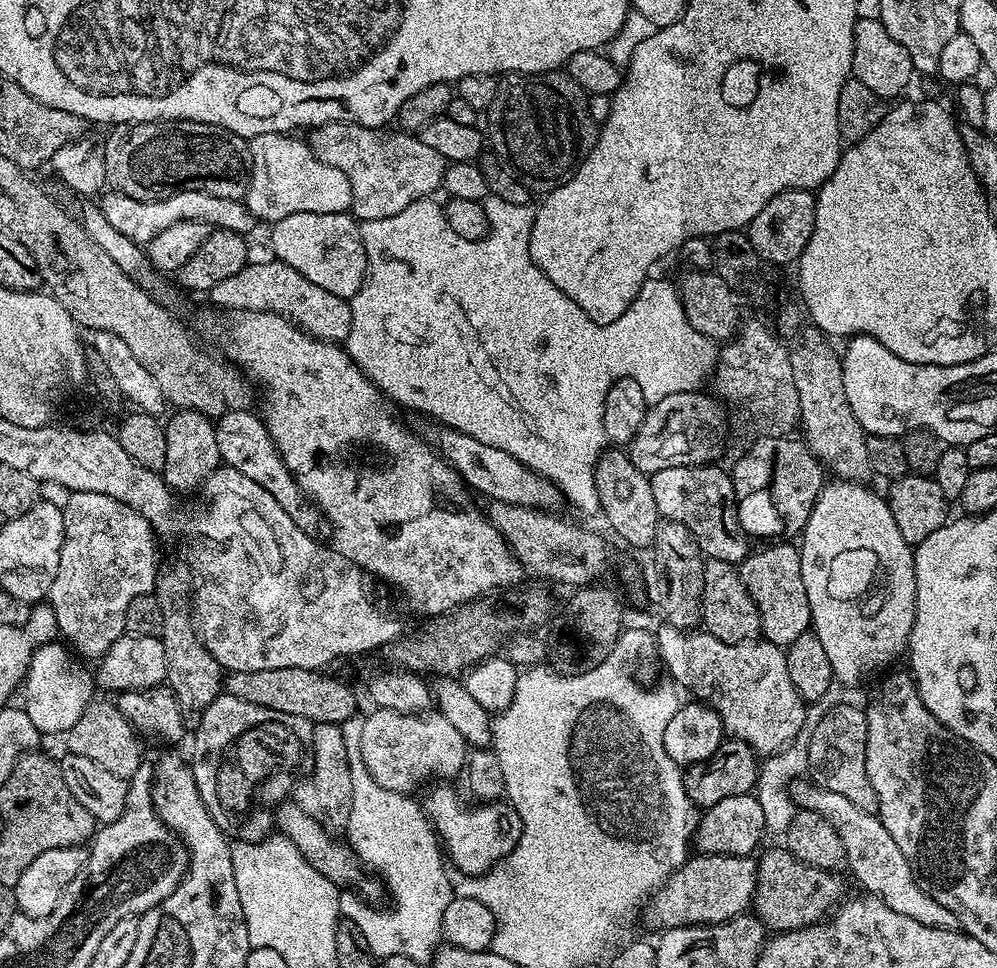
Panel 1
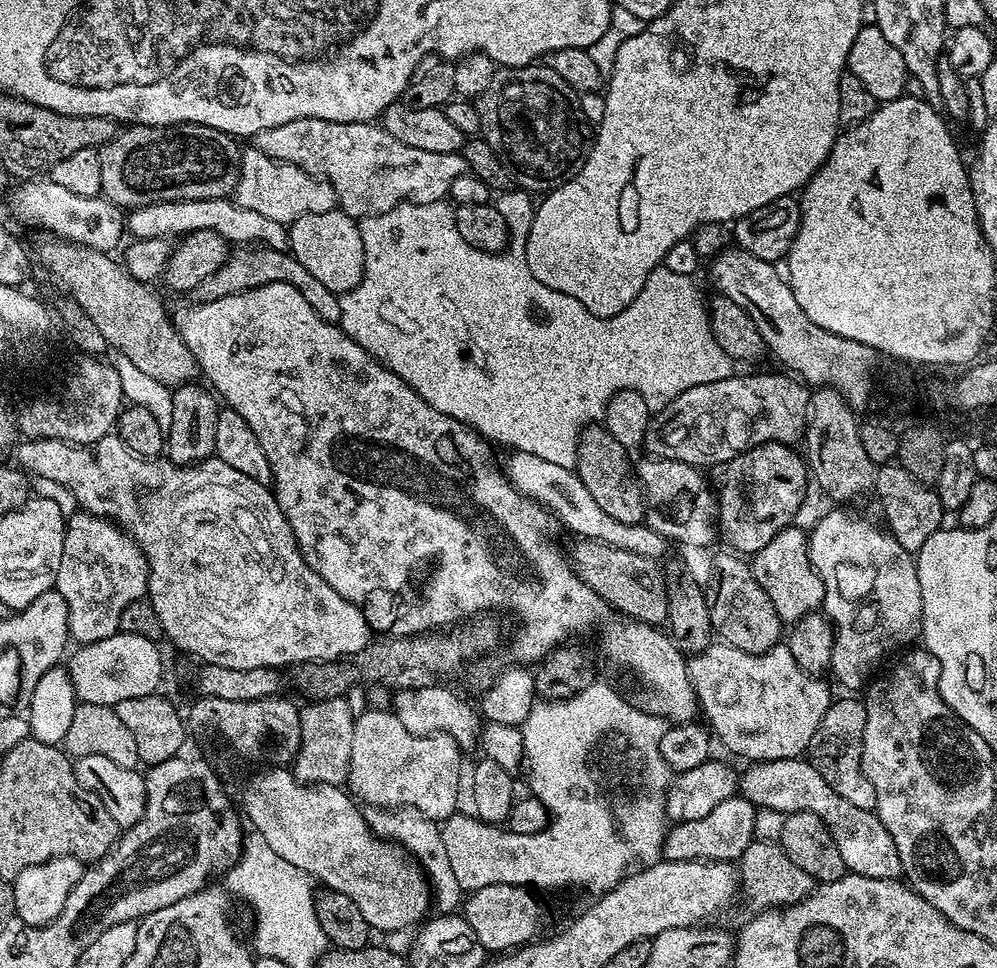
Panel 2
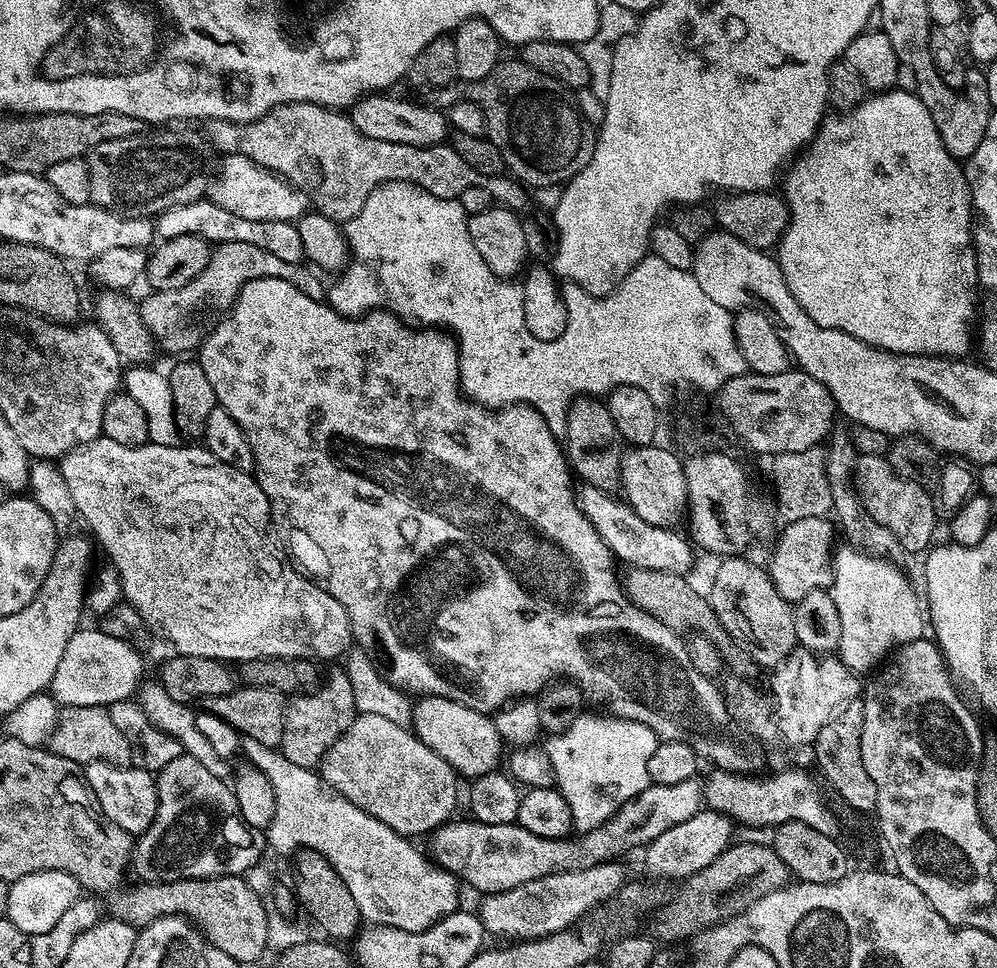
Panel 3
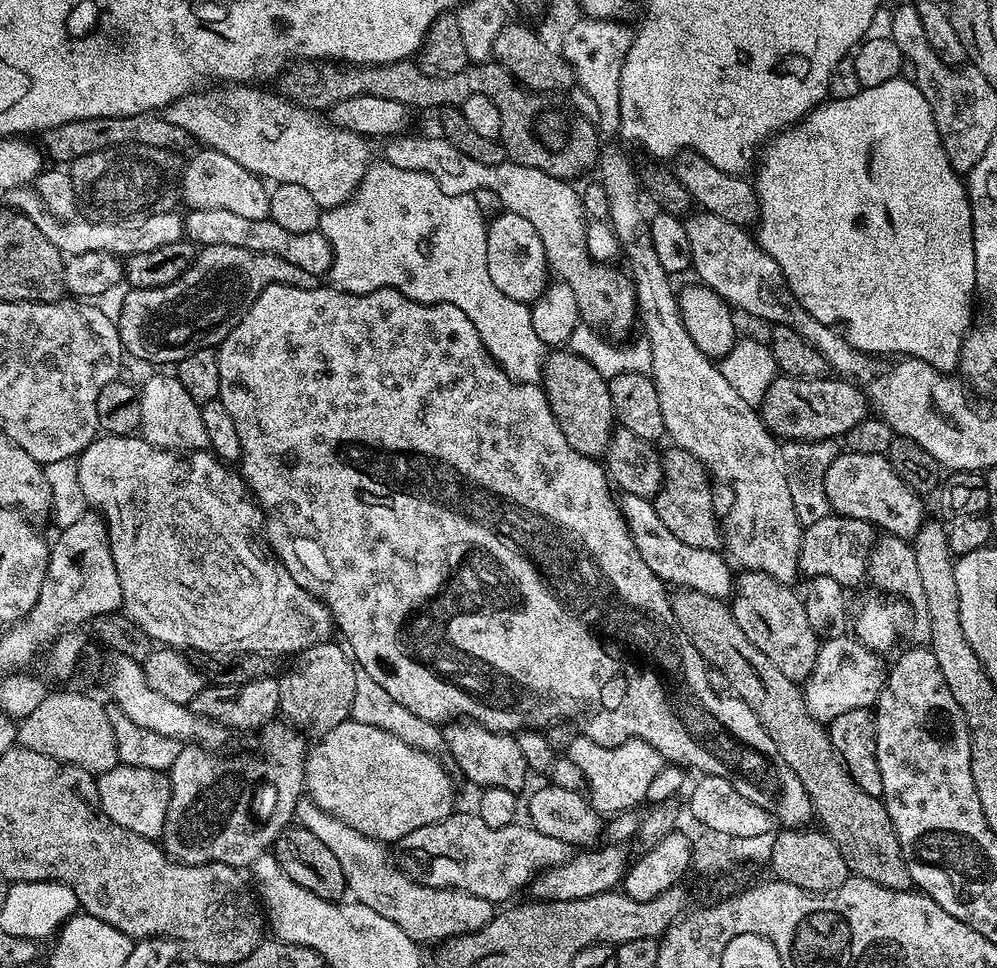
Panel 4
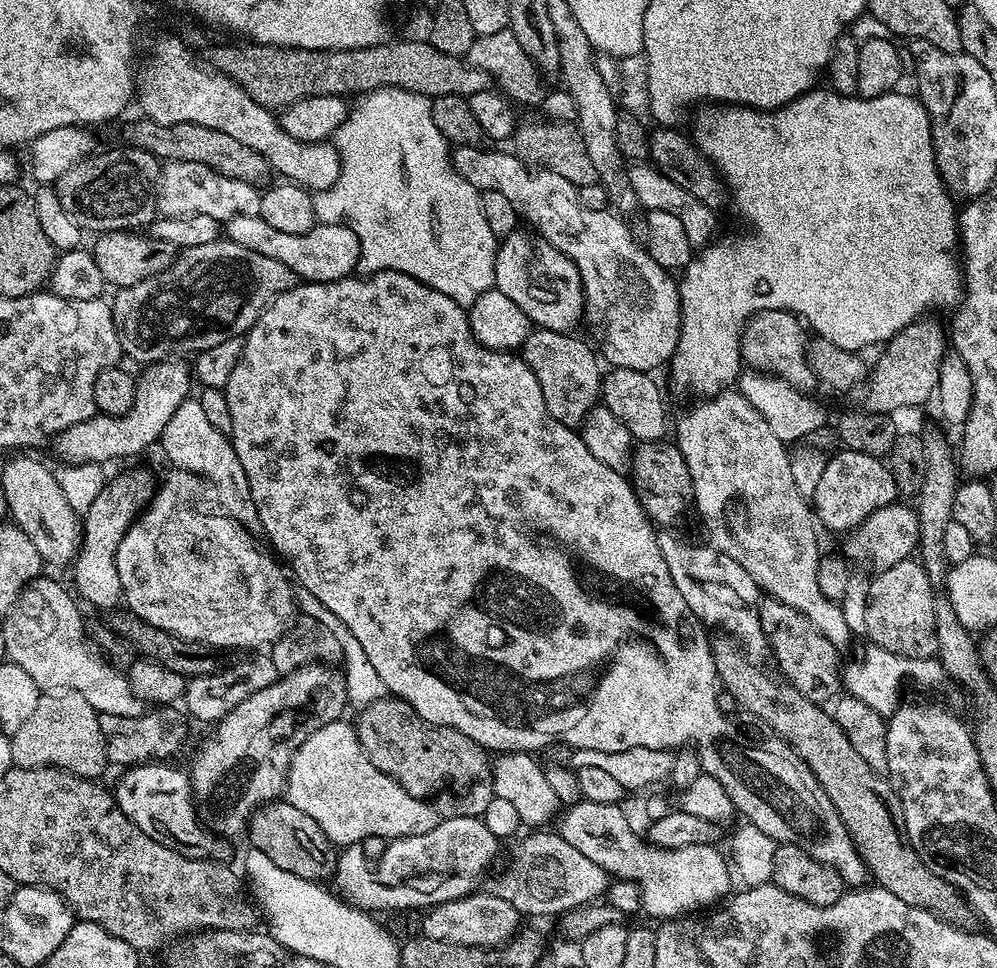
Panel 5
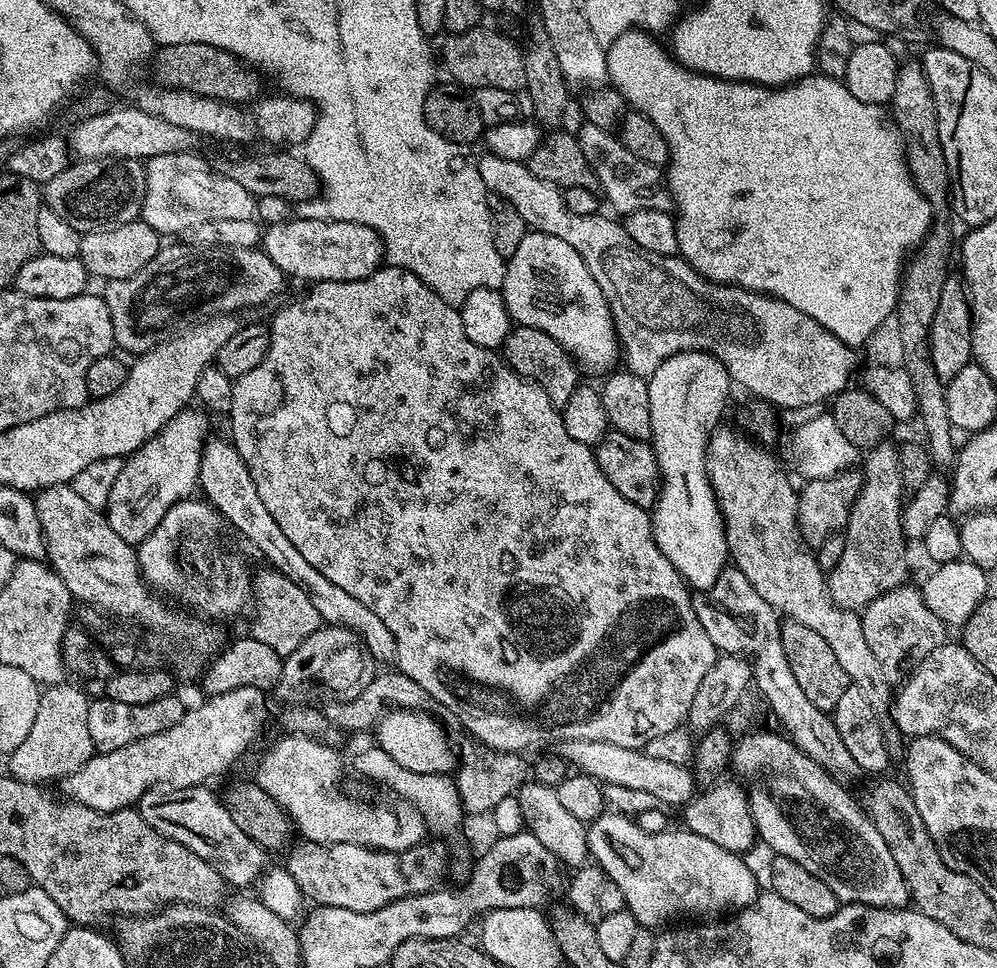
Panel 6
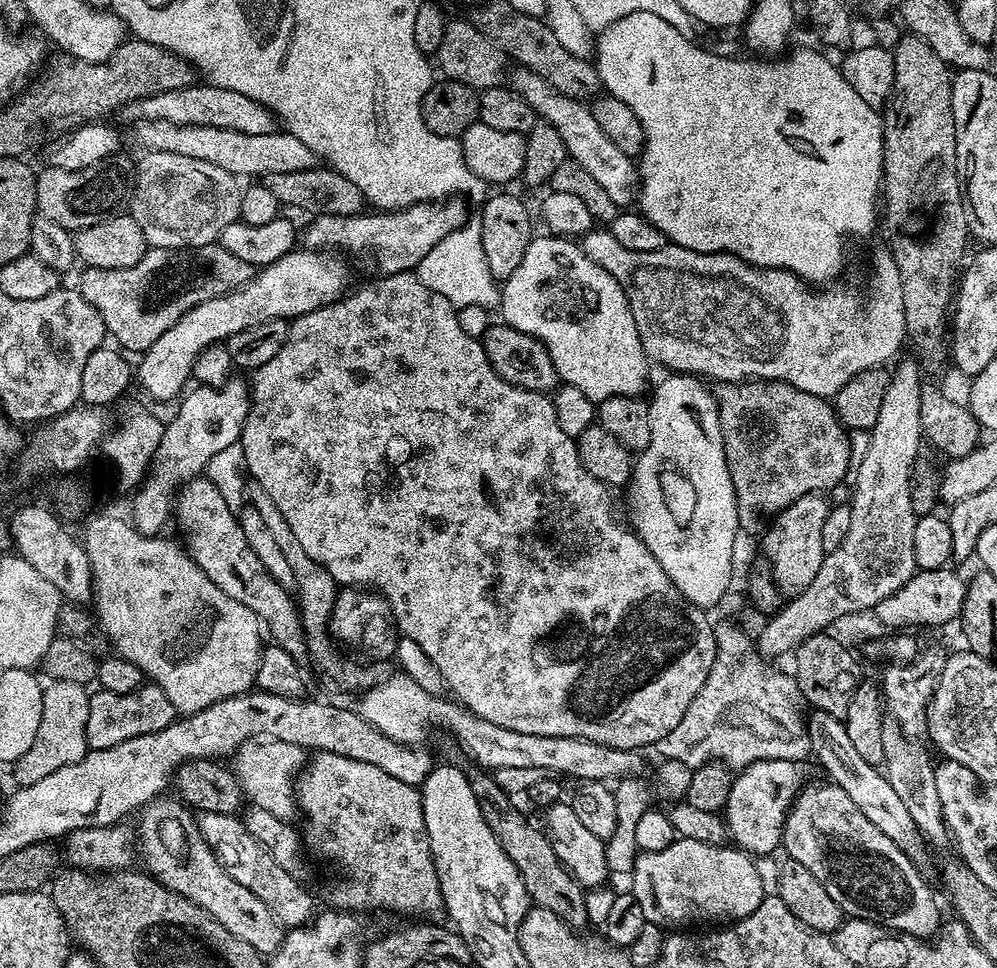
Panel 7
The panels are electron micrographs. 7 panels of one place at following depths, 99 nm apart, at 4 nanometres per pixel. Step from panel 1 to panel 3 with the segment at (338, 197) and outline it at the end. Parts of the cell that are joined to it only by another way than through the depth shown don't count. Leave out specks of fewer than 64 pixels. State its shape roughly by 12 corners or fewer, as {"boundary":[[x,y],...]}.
{"boundary":[[223,157],[210,198],[256,222],[296,222],[303,188],[250,158]]}

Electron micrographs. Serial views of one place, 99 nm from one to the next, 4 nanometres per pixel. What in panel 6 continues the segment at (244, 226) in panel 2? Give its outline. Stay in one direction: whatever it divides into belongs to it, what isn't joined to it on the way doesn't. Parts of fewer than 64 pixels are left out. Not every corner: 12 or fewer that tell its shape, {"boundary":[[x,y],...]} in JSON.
{"boundary":[[289,218],[262,250],[307,282],[374,274],[384,243],[370,226]]}

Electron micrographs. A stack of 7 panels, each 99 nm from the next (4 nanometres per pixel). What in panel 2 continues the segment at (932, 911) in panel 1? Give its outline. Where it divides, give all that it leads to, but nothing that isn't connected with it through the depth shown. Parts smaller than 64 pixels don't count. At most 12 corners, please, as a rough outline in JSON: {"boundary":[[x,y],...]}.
{"boundary":[[807,759],[753,763],[757,809],[818,814],[851,875],[894,880],[894,838]]}

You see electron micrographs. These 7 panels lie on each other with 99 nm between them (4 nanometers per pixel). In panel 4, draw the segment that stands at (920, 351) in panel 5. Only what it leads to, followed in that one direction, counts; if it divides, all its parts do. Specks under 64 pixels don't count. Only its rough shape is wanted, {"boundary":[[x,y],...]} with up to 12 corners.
{"boundary":[[777,375],[758,405],[781,441],[835,440],[869,419],[843,378]]}

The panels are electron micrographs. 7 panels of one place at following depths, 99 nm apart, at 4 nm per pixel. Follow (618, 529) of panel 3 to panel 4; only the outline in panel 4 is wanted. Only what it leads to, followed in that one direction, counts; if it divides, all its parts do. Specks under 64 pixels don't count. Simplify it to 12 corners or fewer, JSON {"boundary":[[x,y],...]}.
{"boundary":[[649,497],[618,503],[642,562],[665,585],[721,598],[734,572],[719,551],[678,542]]}

